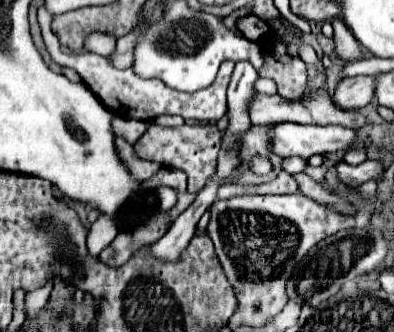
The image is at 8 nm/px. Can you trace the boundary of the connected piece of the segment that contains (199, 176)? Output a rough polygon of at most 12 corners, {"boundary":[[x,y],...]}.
{"boundary":[[151,124],[135,144],[143,160],[183,170],[189,192],[217,174],[215,124]]}

